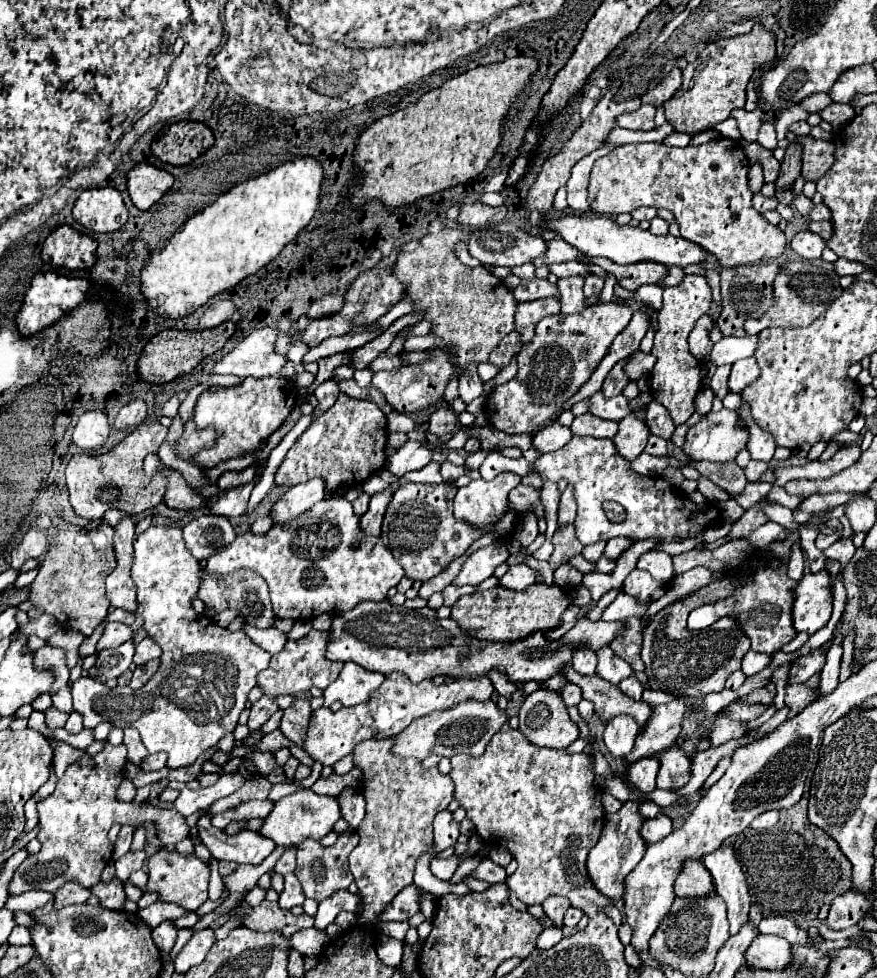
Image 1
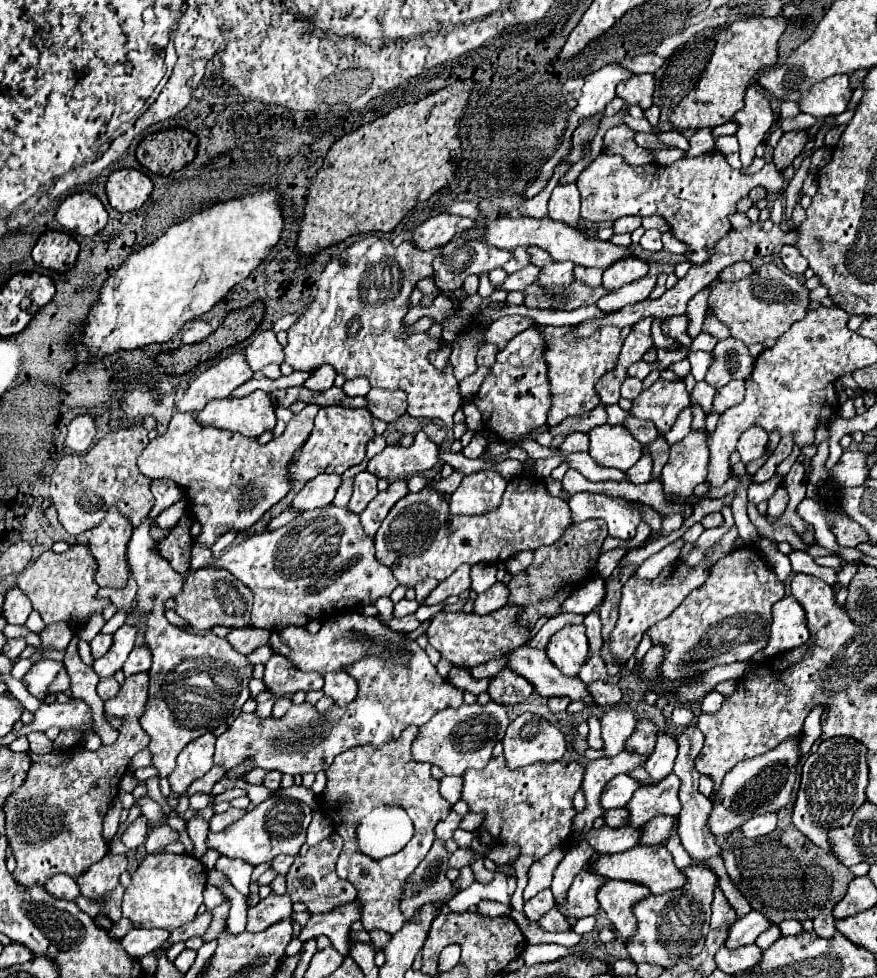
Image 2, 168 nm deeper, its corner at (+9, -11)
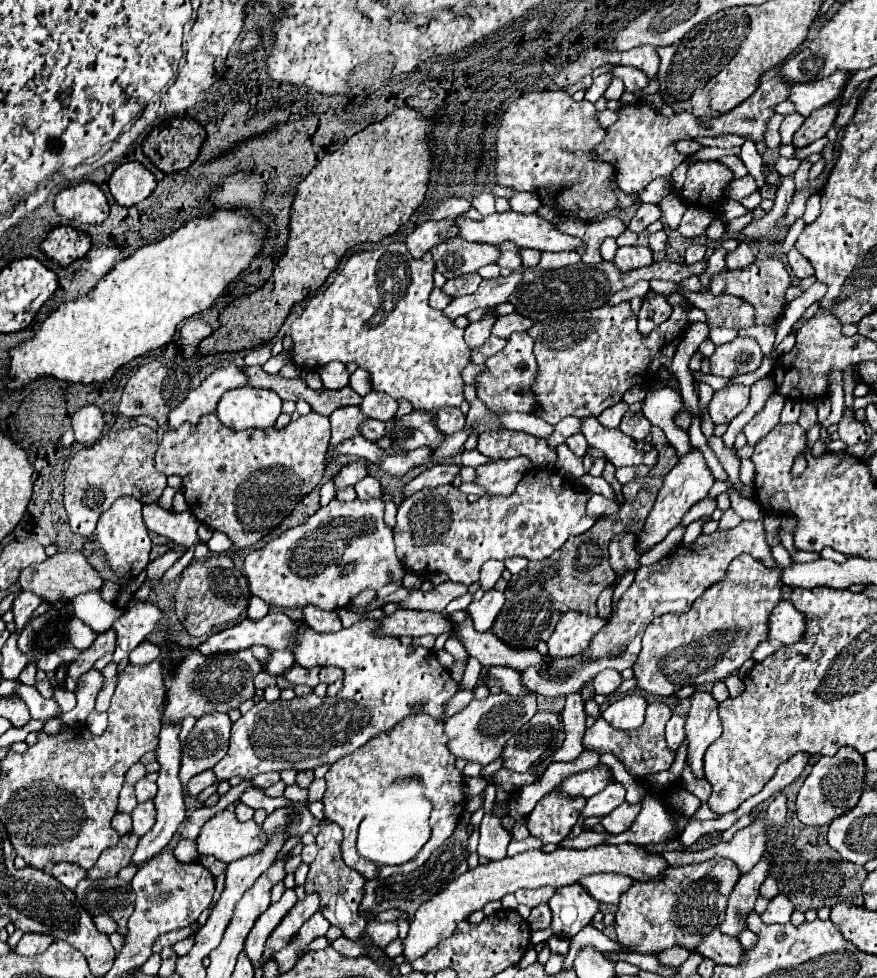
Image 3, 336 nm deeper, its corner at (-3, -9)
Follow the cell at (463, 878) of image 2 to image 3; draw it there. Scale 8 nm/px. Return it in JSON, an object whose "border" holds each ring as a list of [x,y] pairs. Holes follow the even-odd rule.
{"border":[[[592,846],[586,850],[554,850],[550,854],[542,850],[526,850],[522,854],[516,854],[512,858],[502,858],[496,862],[490,862],[486,866],[478,866],[474,870],[468,870],[466,874],[454,878],[448,882],[440,894],[432,896],[428,902],[424,902],[418,910],[414,920],[410,922],[410,932],[408,938],[404,940],[404,956],[406,962],[412,962],[420,956],[424,956],[430,948],[434,948],[440,940],[448,938],[458,922],[466,920],[472,912],[482,910],[484,904],[492,900],[502,900],[502,896],[516,892],[518,888],[540,888],[540,886],[568,886],[578,882],[582,876],[594,874],[594,872],[618,872],[624,876],[630,876],[632,880],[654,880],[660,878],[660,874],[666,868],[666,860],[658,854],[652,854],[640,846]]]}

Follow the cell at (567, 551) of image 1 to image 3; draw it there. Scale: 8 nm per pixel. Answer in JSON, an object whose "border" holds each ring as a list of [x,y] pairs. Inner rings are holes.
{"border":[[[598,518],[586,534],[568,538],[550,558],[528,562],[520,574],[510,578],[504,592],[506,602],[492,624],[492,634],[512,648],[536,648],[538,642],[546,642],[552,636],[556,622],[568,610],[596,616],[598,594],[616,582],[616,574],[608,564],[608,542],[622,530],[624,526]]]}

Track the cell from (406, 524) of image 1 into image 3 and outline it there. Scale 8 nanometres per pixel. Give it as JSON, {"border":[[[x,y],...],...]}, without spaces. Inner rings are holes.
{"border":[[[532,468],[520,480],[514,494],[510,496],[486,494],[472,504],[466,500],[464,492],[460,492],[454,486],[418,490],[418,494],[412,494],[398,504],[396,528],[394,528],[396,556],[404,558],[404,566],[414,574],[446,572],[452,582],[470,586],[478,580],[480,566],[490,558],[506,560],[512,556],[520,556],[528,560],[544,560],[554,550],[558,550],[570,536],[578,536],[590,530],[598,518],[586,514],[586,502],[588,502],[586,494],[580,494],[558,470],[548,468]]]}

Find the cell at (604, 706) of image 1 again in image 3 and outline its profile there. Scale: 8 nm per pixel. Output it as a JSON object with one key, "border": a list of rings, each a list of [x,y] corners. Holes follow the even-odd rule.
{"border":[[[470,616],[456,624],[456,634],[470,658],[476,658],[482,666],[510,666],[514,670],[526,670],[528,666],[546,666],[548,658],[538,650],[516,650],[500,642],[494,634],[480,634],[474,630]]]}

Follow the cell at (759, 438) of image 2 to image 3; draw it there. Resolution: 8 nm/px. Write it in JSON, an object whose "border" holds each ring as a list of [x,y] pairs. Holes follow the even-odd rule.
{"border":[[[772,392],[770,398],[766,400],[764,408],[744,426],[744,434],[746,434],[750,446],[756,446],[756,442],[760,438],[764,438],[764,434],[768,434],[780,422],[780,412],[782,412],[784,400],[786,398],[780,398],[776,392]]]}

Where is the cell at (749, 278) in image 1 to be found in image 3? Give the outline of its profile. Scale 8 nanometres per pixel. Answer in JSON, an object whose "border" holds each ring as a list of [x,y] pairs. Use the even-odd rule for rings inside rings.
{"border":[[[742,242],[734,252],[728,252],[728,256],[726,256],[728,270],[742,270],[748,264],[752,264],[752,260],[754,260],[754,254],[746,242]]]}

